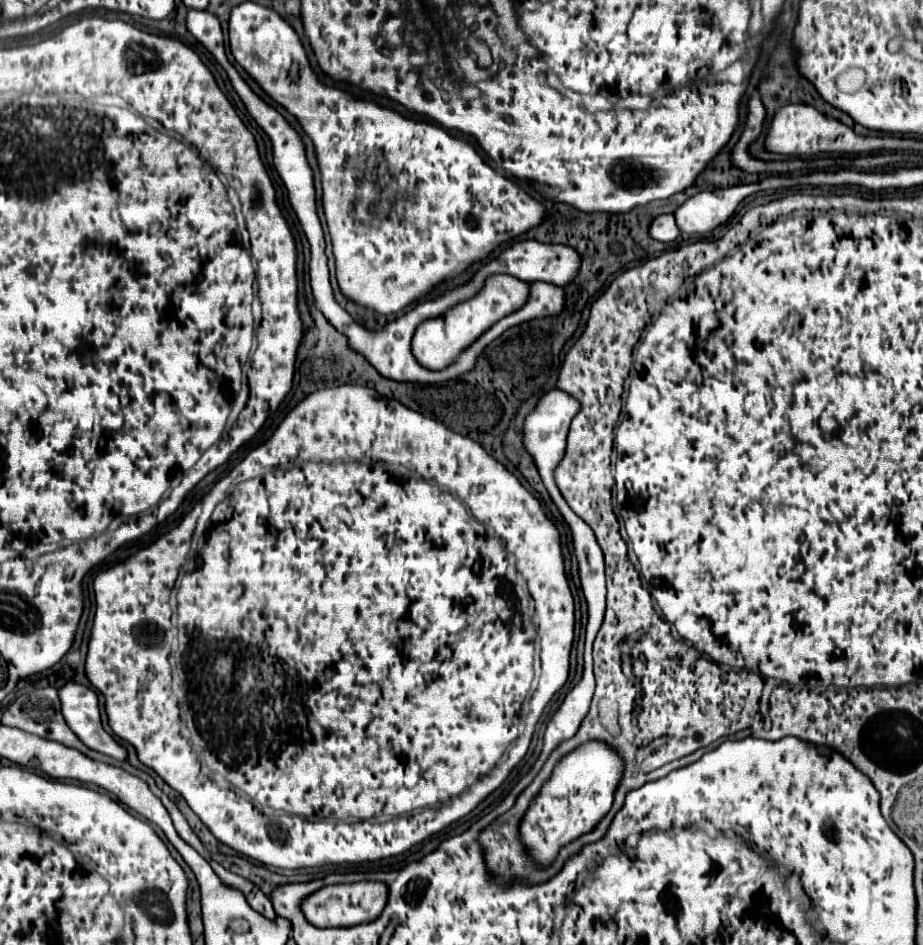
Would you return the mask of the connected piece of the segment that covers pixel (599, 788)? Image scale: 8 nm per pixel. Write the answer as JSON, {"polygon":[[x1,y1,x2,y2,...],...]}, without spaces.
{"polygon":[[599,741,585,743,557,763,553,775,533,799,519,827,521,841,527,845,537,863,549,865,563,845,571,843,583,833,589,833,605,817,605,813,611,809,621,773,621,757,607,743]]}

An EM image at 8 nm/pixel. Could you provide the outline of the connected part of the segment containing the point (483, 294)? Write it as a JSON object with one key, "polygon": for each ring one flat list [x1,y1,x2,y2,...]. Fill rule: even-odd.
{"polygon":[[493,275,485,281,485,287,479,291,477,297,459,303,449,311,449,315,441,319,429,319,419,325,413,337,413,355,415,359,429,371,441,371,445,369,461,351,471,347,471,343,477,341,489,327,493,327,493,321,501,321,505,315,521,309,529,299,529,283,519,281,511,275]]}

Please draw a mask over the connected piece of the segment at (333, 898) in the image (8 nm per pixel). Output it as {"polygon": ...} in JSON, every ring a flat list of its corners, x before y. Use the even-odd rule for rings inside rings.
{"polygon":[[359,881,351,885,329,885,307,897,301,905,309,923,317,927,351,927,359,923,369,923,381,915,387,903,387,887,379,881]]}

